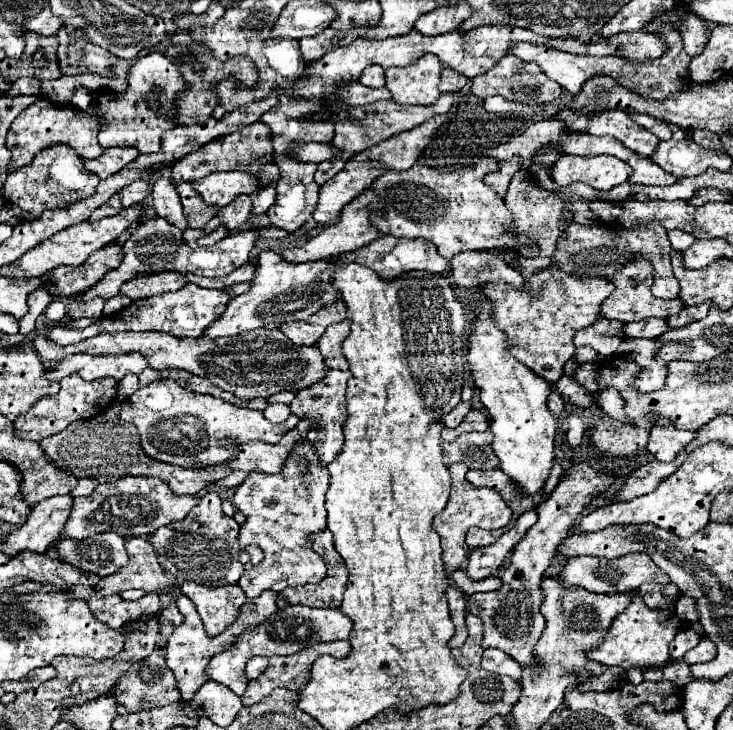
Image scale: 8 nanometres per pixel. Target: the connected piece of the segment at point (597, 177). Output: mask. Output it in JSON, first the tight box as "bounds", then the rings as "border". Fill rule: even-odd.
{"bounds":[551,154,631,190],"border":[[[561,154],[551,168],[551,178],[557,186],[569,186],[573,182],[591,184],[597,190],[611,190],[631,176],[631,166],[615,156],[571,156]]]}

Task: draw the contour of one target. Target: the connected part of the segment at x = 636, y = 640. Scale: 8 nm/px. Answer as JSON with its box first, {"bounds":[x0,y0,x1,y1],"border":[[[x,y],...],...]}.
{"bounds":[589,592,681,668],"border":[[[625,592],[631,598],[631,604],[615,616],[611,622],[607,636],[603,638],[603,644],[591,648],[589,660],[601,662],[605,666],[619,666],[619,668],[633,668],[633,666],[663,666],[669,660],[669,642],[675,638],[675,632],[679,630],[681,622],[675,616],[675,612],[669,610],[651,610],[647,604],[643,604],[641,598],[637,598],[637,592]]]}

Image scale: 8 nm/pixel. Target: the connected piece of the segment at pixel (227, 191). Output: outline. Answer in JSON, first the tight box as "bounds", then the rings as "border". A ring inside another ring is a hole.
{"bounds":[193,172,261,206],"border":[[[215,172],[193,182],[203,200],[211,206],[227,206],[239,194],[253,194],[261,190],[261,182],[249,172]]]}

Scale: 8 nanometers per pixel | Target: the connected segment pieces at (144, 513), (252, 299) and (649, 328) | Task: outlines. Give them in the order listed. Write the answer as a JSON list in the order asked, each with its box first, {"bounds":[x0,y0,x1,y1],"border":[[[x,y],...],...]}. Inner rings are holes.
[{"bounds":[61,476,199,540],"border":[[[127,476],[115,482],[99,484],[91,496],[77,498],[71,508],[71,518],[67,520],[61,536],[73,536],[75,540],[83,540],[89,534],[97,532],[117,532],[123,538],[149,536],[165,524],[183,520],[183,514],[189,514],[189,510],[198,504],[199,500],[197,495],[175,496],[169,484],[163,480],[147,476]]]},{"bounds":[205,250,341,338],"border":[[[271,250],[261,252],[257,256],[257,272],[251,280],[251,288],[239,296],[235,296],[227,310],[219,320],[215,320],[207,332],[205,338],[221,338],[221,336],[235,336],[245,330],[253,328],[279,328],[287,320],[303,320],[311,314],[315,314],[319,308],[325,308],[327,304],[333,304],[335,300],[341,300],[339,290],[331,282],[323,282],[321,274],[325,270],[329,260],[319,262],[301,262],[291,264],[283,260],[281,254],[275,254]]]},{"bounds":[623,318,669,338],"border":[[[647,318],[647,320],[623,324],[623,334],[627,338],[659,338],[667,330],[669,330],[669,326],[661,318]]]}]

